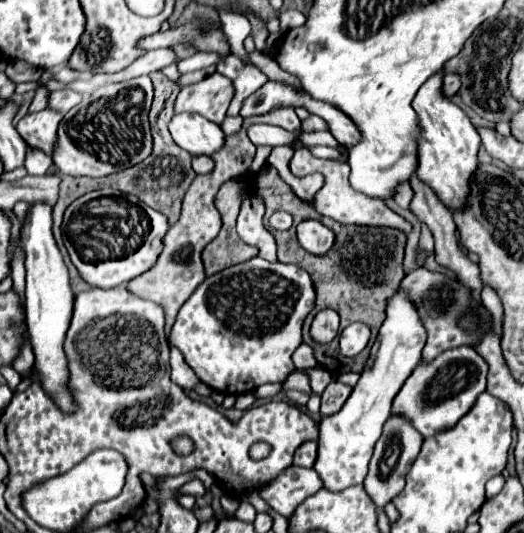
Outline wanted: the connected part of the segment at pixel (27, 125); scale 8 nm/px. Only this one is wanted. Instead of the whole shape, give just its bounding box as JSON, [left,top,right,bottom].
[16,109,62,155]

